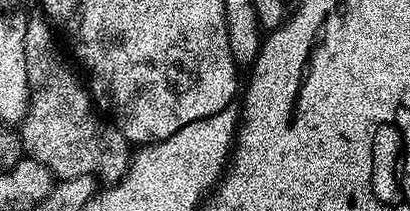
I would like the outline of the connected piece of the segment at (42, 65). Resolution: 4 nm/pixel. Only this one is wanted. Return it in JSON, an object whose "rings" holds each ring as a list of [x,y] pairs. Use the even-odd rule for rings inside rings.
{"rings":[[[44,17],[28,19],[27,36],[23,40],[23,48],[27,48],[27,76],[29,77],[31,97],[25,121],[19,126],[24,153],[28,157],[39,160],[39,164],[43,164],[53,173],[54,179],[99,176],[102,183],[116,184],[125,177],[125,173],[129,170],[131,144],[125,139],[118,126],[114,126],[112,121],[106,120],[99,113],[82,75],[76,69],[73,71],[69,67],[70,59],[68,57],[65,59],[61,55],[56,37],[58,38],[58,35],[55,33],[54,27]]]}

